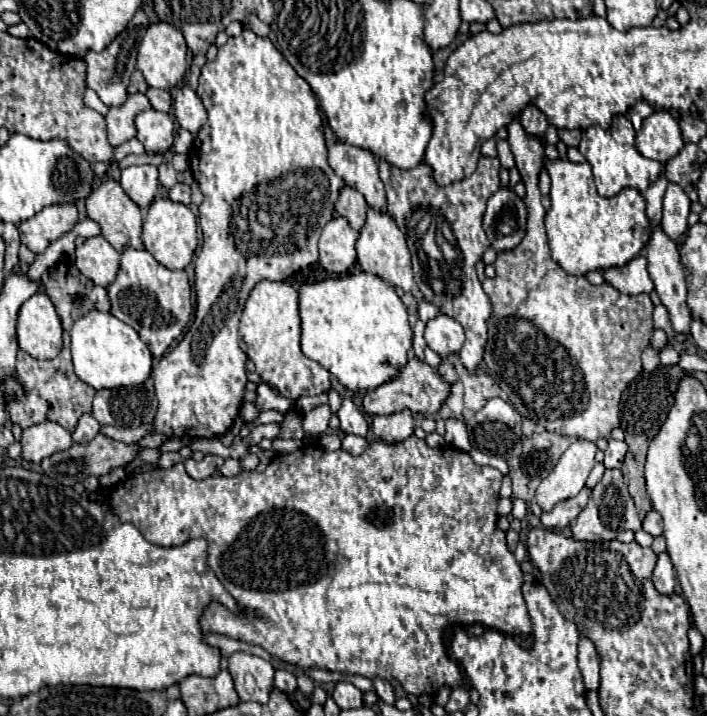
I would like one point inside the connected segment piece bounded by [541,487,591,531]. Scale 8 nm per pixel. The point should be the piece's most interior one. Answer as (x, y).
(563, 513)

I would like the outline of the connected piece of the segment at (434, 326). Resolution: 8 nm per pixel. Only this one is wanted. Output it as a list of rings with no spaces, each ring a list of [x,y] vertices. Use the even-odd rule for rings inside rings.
[[[437,315],[425,325],[425,341],[437,355],[451,355],[463,345],[463,327],[447,315]]]

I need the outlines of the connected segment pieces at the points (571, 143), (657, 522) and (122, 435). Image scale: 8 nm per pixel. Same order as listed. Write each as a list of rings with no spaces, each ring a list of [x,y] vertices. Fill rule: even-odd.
[[[573,129],[573,131],[559,131],[559,139],[561,139],[567,147],[579,147],[581,131],[579,131],[579,129]]]
[[[651,509],[645,515],[645,519],[643,519],[643,531],[647,531],[653,537],[659,537],[663,533],[663,519],[661,519],[661,515],[655,509]]]
[[[143,423],[139,427],[133,427],[133,429],[127,429],[127,427],[113,427],[113,425],[103,425],[101,427],[101,433],[115,439],[115,441],[121,441],[121,443],[135,443],[139,439],[143,439],[145,435],[153,433],[153,423]]]

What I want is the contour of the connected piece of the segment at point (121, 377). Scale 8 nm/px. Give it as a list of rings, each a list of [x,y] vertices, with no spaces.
[[[97,309],[79,317],[71,329],[71,355],[75,375],[91,385],[93,389],[115,389],[143,383],[151,373],[151,353],[147,345],[139,339],[137,331],[123,321],[115,319],[111,313],[101,313]]]

